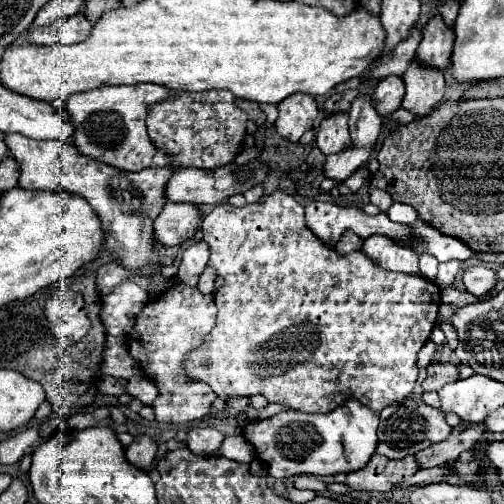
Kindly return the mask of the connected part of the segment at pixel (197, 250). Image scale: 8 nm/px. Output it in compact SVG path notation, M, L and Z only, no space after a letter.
M195 242L195 244L191 244L191 246L183 252L183 258L181 258L181 264L179 264L179 272L177 272L179 284L195 288L197 282L199 282L201 272L205 270L207 256L209 256L209 248L207 248L205 242Z

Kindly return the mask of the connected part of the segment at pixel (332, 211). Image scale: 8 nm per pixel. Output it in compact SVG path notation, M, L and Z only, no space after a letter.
M311 202L305 208L305 218L307 218L309 230L315 232L315 236L319 236L327 246L335 246L345 230L353 230L361 238L367 238L367 236L373 236L373 234L383 234L383 236L399 242L401 246L405 246L409 250L417 250L417 246L419 246L419 242L417 242L417 238L413 234L413 228L403 226L403 224L395 224L393 220L389 220L387 214L365 216L363 210L357 210L357 208L341 208L341 206L329 204L329 202Z

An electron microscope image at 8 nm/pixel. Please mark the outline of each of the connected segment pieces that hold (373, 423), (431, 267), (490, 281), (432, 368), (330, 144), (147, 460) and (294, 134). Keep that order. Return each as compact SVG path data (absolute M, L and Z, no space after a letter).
M345 400L341 408L327 414L303 414L303 412L279 412L267 420L247 424L243 436L253 444L257 458L269 468L269 474L277 480L295 474L329 476L339 472L355 472L363 468L377 448L379 416L365 408L359 400Z
M419 254L421 258L421 276L433 280L437 276L437 258L433 254Z
M469 266L463 274L463 284L465 290L473 296L483 296L489 290L493 290L493 286L497 284L495 278L495 270L491 268L483 268L483 266Z
M433 362L427 368L427 378L423 380L421 388L423 388L423 392L435 392L441 386L445 386L447 382L455 382L457 378L459 378L457 366L453 366L453 364L435 364Z
M335 112L321 120L319 130L317 130L317 146L327 156L351 146L345 112Z
M147 434L135 436L135 440L131 442L131 446L125 448L125 456L127 456L127 460L131 460L131 464L137 464L141 470L149 470L155 464L157 444Z
M291 94L283 102L279 102L279 118L275 122L277 134L291 142L299 142L299 138L313 128L313 122L319 114L317 102L311 94Z

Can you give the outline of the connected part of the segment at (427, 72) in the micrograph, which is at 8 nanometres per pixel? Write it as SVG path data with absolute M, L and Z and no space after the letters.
M413 60L403 76L407 84L403 108L417 116L427 116L435 108L435 104L439 104L439 100L443 98L443 92L445 92L443 74L445 72L439 68L429 68Z

